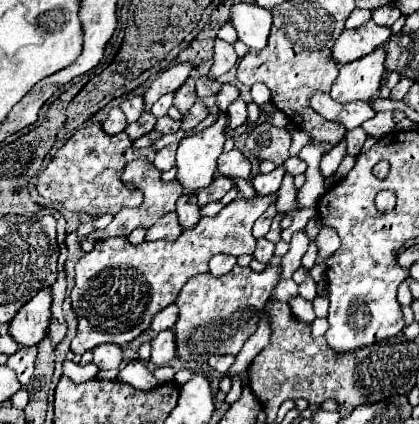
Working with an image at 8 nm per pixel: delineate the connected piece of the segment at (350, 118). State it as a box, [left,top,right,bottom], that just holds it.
[311,93,375,131]

